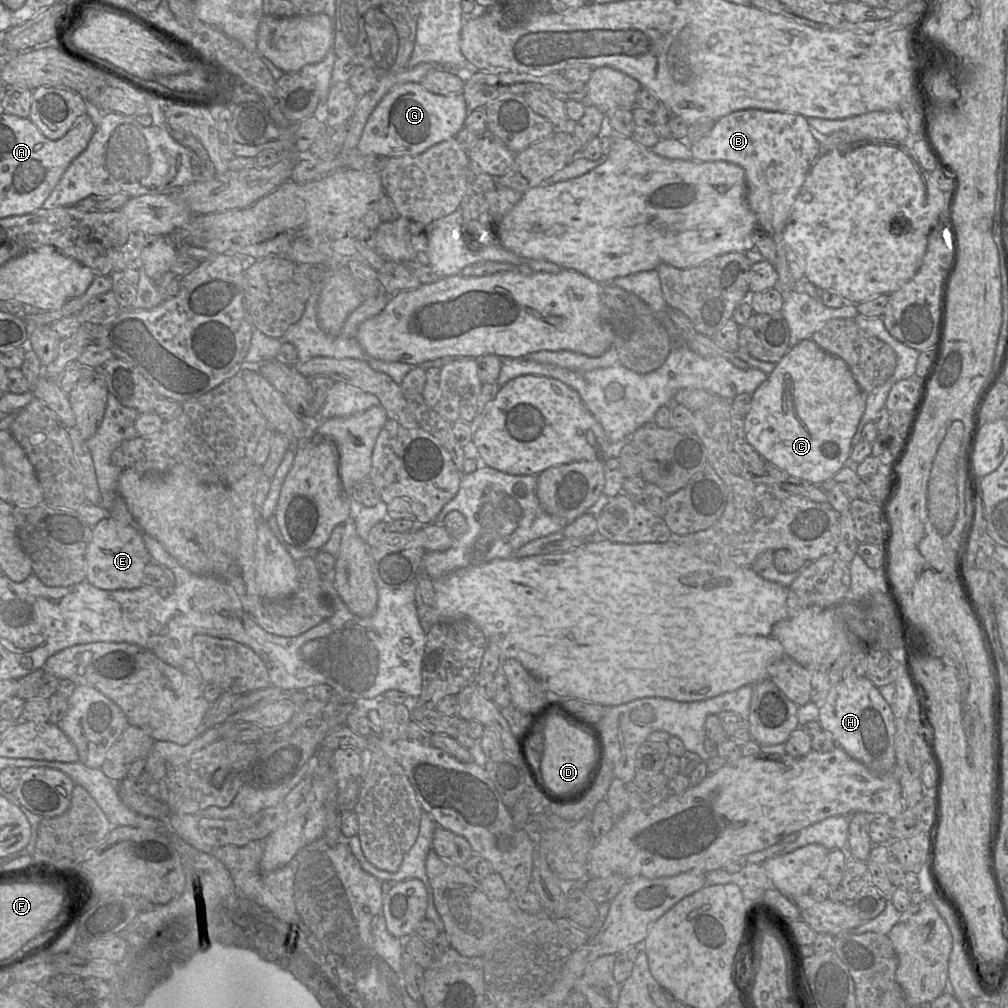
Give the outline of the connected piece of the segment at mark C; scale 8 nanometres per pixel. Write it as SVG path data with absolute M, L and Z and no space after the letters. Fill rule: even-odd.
M812 338L802 340L795 346L790 347L785 356L776 364L773 372L768 375L767 379L752 394L751 408L744 418L745 440L751 444L768 463L787 473L789 476L813 485L820 485L832 479L839 470L847 465L847 460L851 452L851 441L865 411L866 397L867 394L859 388L852 373L842 359L822 350Z

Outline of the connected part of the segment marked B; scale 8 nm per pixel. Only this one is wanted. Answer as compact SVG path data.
M746 108L733 111L715 120L713 128L692 144L692 159L698 162L726 161L740 166L745 172L746 199L748 206L757 218L758 227L766 231L776 245L774 267L778 274L778 282L774 288L780 292L795 291L796 280L790 273L786 260L786 244L784 229L792 207L817 159L820 156L819 137L813 132L807 118L789 112Z

